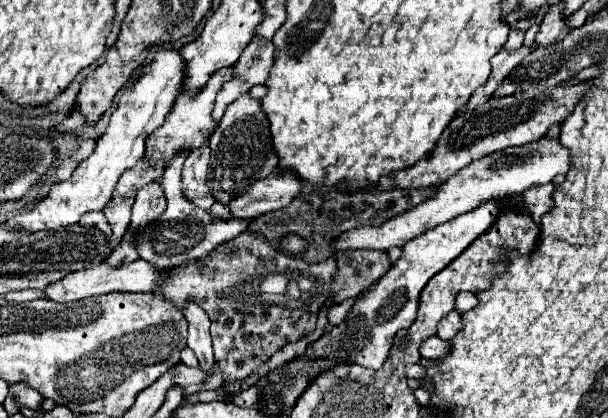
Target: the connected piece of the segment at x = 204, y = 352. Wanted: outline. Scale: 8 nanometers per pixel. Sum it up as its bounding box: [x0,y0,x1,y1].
[181,300,215,370]

